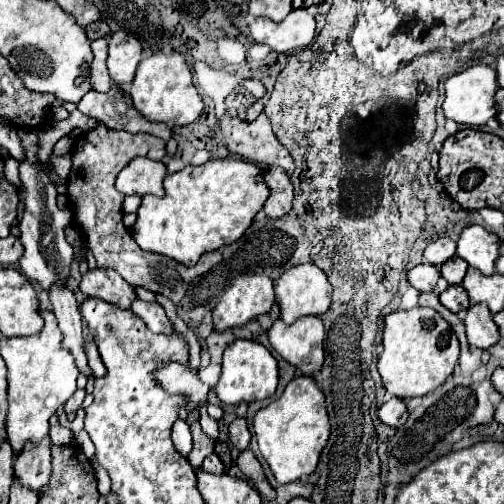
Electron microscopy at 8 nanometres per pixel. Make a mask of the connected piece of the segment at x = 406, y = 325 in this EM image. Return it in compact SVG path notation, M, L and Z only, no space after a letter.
M432 308L398 310L384 316L382 352L378 356L378 372L382 376L386 392L396 398L410 400L424 396L438 388L454 370L460 356L458 338L452 326Z

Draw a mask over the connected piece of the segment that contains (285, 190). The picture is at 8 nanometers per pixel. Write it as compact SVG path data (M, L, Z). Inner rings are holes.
M268 168L264 172L264 182L270 190L268 200L264 202L264 212L270 218L280 218L292 208L292 184L282 168Z

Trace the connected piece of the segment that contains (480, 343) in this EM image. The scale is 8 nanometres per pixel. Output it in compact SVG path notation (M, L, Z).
M474 304L466 310L464 326L466 326L468 342L476 348L486 350L500 340L498 326L494 324L488 306L484 306L484 304Z

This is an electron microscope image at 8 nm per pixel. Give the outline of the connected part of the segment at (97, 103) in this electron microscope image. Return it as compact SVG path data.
M112 84L110 92L88 92L80 102L78 108L85 115L104 122L109 128L128 130L128 132L150 132L160 136L162 140L170 140L172 130L166 128L162 122L148 120L142 112L136 110L132 98L120 92L118 84Z

